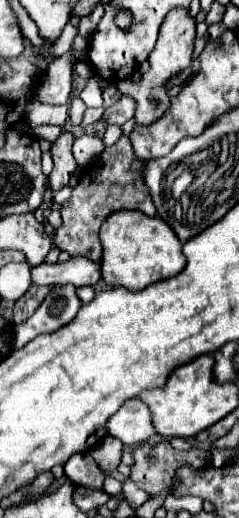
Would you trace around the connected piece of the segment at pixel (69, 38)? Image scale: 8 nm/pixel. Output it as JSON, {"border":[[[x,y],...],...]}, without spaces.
{"border":[[[70,22],[67,23],[62,36],[58,38],[55,45],[49,48],[49,52],[51,52],[51,54],[55,54],[55,56],[62,56],[71,49],[71,45],[76,35],[76,28]]]}

